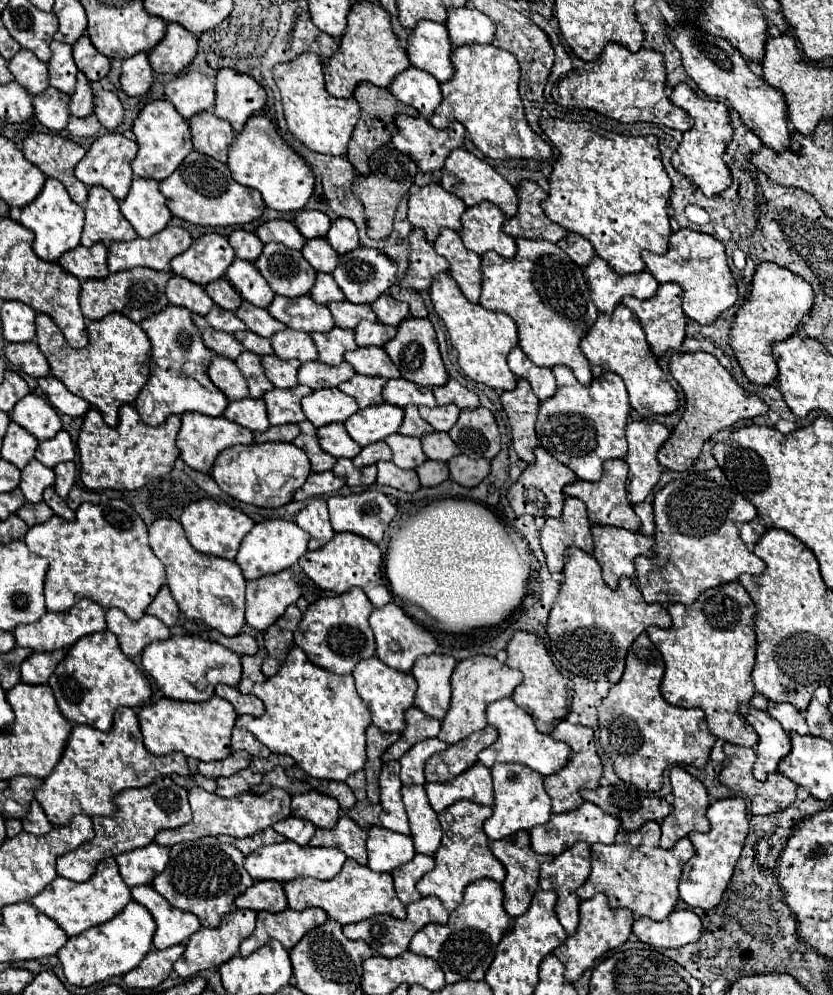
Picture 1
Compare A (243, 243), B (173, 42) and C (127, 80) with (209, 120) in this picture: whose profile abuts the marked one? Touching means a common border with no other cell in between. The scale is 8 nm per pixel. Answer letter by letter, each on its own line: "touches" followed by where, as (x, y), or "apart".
A: apart
B: apart
C: apart

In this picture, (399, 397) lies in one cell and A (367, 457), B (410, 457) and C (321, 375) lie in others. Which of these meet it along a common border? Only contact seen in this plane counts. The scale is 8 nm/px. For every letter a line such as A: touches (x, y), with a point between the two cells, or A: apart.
A: apart
B: apart
C: apart

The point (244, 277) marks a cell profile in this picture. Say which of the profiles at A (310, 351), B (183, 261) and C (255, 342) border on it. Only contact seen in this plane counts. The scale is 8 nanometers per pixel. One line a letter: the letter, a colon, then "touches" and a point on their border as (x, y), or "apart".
A: apart
B: touches (228, 266)
C: apart

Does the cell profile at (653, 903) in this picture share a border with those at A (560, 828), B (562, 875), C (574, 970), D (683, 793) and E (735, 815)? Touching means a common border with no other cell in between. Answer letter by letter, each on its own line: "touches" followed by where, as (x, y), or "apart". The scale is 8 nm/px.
A: touches (607, 844)
B: touches (588, 876)
C: touches (608, 903)
D: touches (674, 844)
E: touches (685, 864)

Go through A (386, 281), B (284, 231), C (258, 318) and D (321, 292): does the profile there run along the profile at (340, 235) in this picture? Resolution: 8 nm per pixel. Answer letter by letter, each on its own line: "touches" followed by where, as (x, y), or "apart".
A: touches (349, 251)
B: apart
C: apart
D: apart

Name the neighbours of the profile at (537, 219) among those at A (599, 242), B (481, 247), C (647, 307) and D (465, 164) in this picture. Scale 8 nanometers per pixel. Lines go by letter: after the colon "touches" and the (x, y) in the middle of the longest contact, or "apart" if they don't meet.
A: touches (549, 218)
B: touches (506, 232)
C: apart
D: touches (518, 204)

